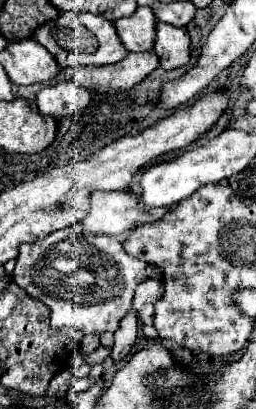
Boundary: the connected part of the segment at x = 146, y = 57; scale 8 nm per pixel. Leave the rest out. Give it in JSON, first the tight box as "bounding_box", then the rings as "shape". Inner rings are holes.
{"bounding_box":[75,53,159,93],"shape":[[[129,53],[121,63],[101,67],[81,67],[75,81],[95,93],[129,91],[141,83],[151,71],[159,67],[157,55],[151,53]]]}

